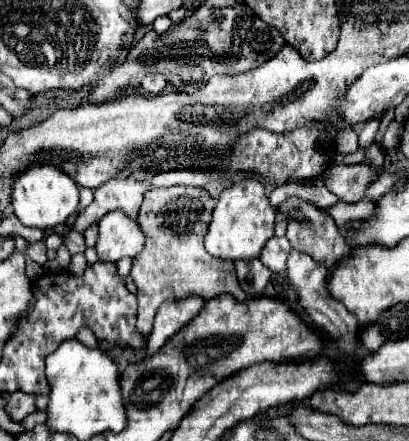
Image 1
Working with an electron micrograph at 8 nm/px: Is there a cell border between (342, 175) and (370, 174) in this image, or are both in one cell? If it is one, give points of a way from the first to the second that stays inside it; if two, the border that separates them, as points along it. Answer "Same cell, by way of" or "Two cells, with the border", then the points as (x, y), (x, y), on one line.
Same cell, by way of (344, 174)

